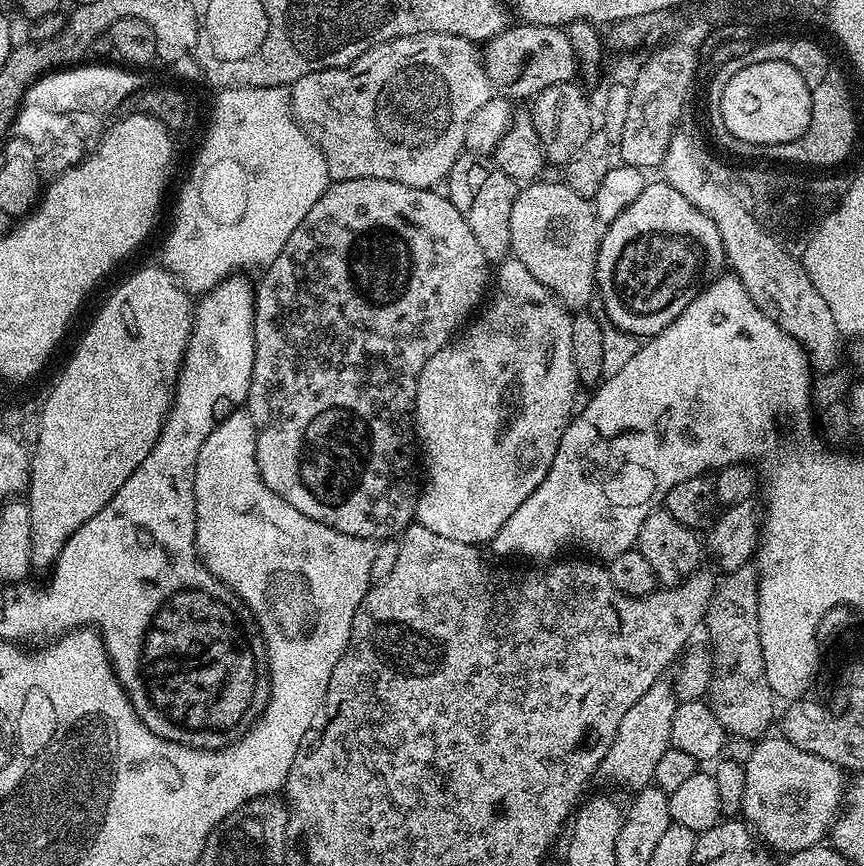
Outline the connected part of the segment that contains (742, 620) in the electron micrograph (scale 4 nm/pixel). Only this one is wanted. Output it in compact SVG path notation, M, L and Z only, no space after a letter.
M752 566L727 573L710 598L703 622L703 627L708 628L707 643L712 649L712 679L707 699L729 737L746 742L763 737L771 729L768 727L772 719L778 716L778 698L766 679L766 658L762 658L758 630L759 581L760 575Z

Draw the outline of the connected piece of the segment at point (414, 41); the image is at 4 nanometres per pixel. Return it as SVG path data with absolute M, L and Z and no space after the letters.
M427 32L382 42L378 46L366 50L366 54L362 54L353 64L348 64L344 68L327 68L318 70L314 74L306 74L306 78L298 78L298 82L291 84L290 95L292 97L292 116L300 123L300 129L322 150L322 158L326 158L328 174L333 181L382 178L386 182L402 182L402 186L435 189L439 180L440 183L447 181L448 172L454 166L456 159L465 151L466 126L470 126L470 118L474 118L478 109L486 106L486 102L492 99L494 89L490 78L486 78L481 49L473 41L454 34Z

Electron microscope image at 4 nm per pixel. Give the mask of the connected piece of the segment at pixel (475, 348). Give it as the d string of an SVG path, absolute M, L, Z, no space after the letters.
M505 259L497 268L500 269L497 272L495 269L494 287L475 319L453 339L452 343L442 346L442 350L438 350L438 354L431 356L426 366L422 366L414 413L414 427L418 448L422 453L422 464L423 467L424 464L428 467L428 477L425 480L423 477L420 494L416 498L415 523L426 526L426 530L434 530L434 534L442 534L442 538L454 538L454 542L466 542L477 546L491 542L498 530L502 530L506 518L510 518L510 514L514 514L514 510L518 510L518 506L522 506L522 502L526 502L526 498L530 498L530 494L538 490L542 478L546 478L554 462L554 454L558 454L562 434L567 430L568 423L574 415L574 396L578 391L574 354L570 351L572 316L569 309L556 299L556 295L550 289L542 286L542 282L538 282L538 278L534 278L534 274L530 274L530 270L526 270L526 266L522 266L520 260Z

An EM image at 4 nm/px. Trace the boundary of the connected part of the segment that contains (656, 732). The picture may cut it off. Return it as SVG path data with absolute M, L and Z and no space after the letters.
M658 682L650 686L650 690L646 690L646 694L626 710L626 718L622 718L614 742L600 764L599 775L605 776L612 784L625 784L631 790L649 787L662 754L666 754L671 745L670 721L674 719L677 703L671 683Z

